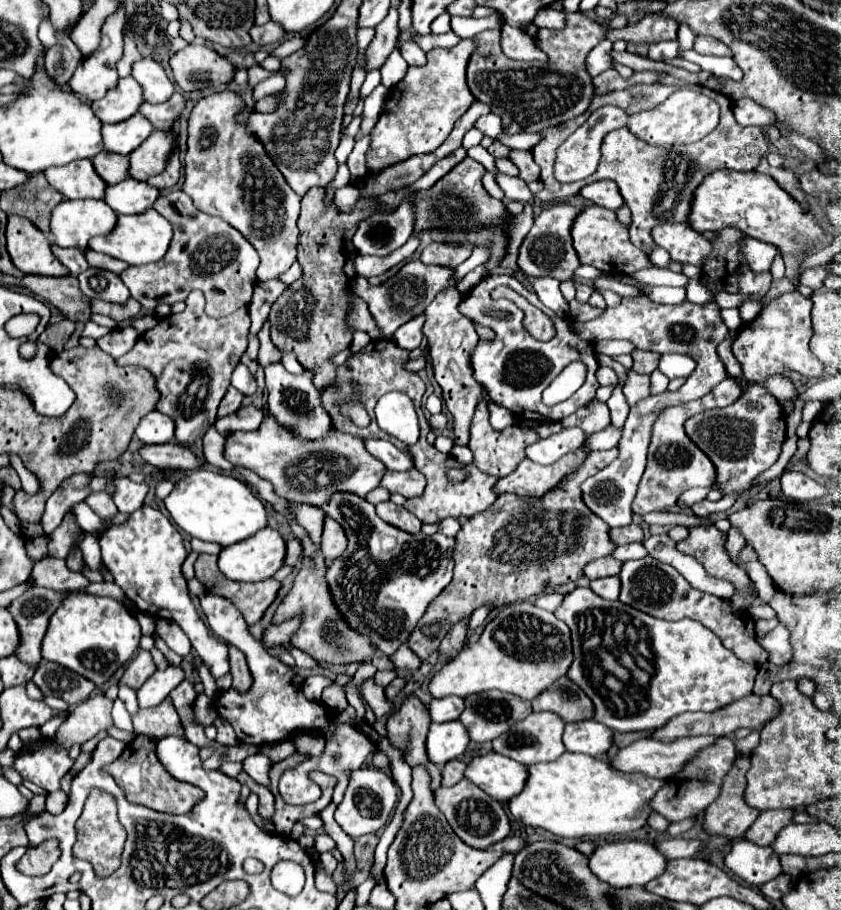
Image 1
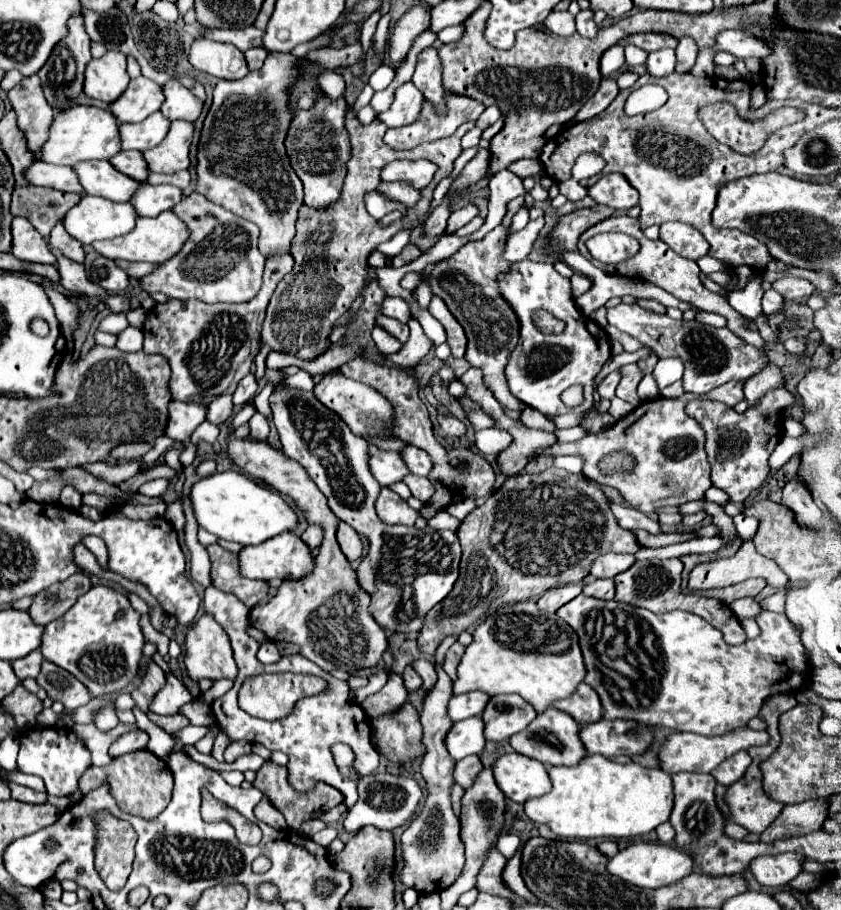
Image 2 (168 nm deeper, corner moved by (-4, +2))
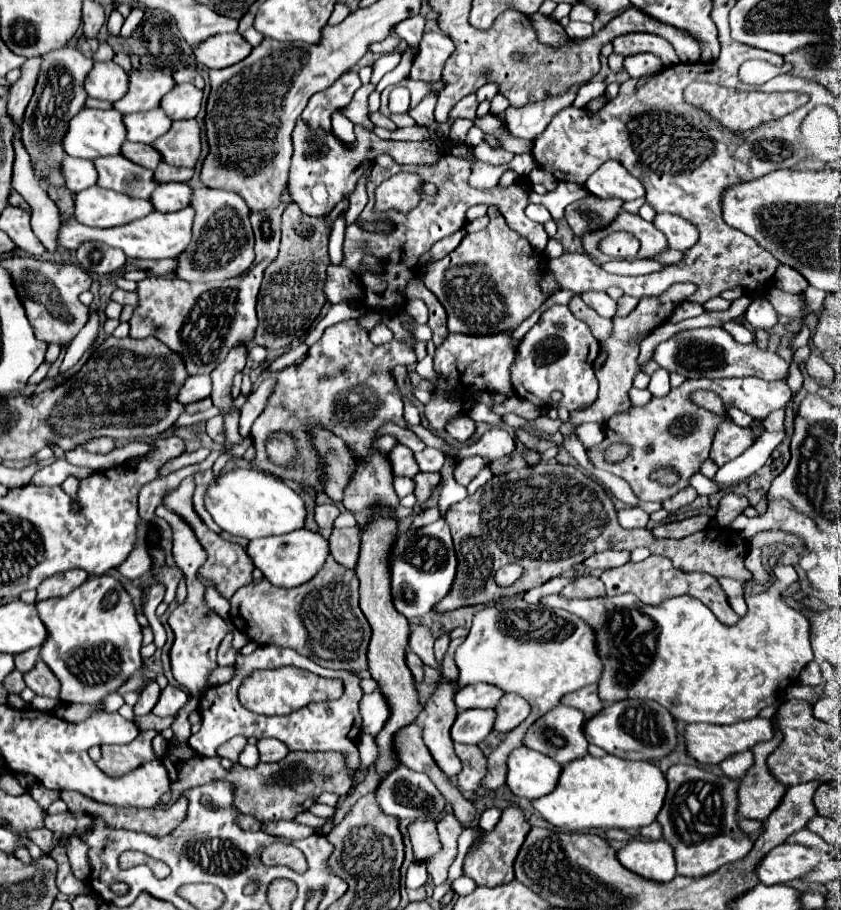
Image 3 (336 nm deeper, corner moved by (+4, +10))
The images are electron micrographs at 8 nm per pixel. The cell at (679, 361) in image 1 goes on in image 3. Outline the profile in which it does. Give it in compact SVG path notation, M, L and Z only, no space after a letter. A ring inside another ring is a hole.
M657 370L653 376L651 376L651 382L649 382L649 388L651 396L667 396L671 386L669 386L669 372L667 370Z

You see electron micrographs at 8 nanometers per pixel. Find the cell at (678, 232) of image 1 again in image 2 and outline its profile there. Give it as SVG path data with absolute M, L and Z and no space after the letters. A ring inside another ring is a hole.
M685 222L661 224L661 240L669 244L679 256L689 260L699 260L709 252L709 242L703 238L703 234Z

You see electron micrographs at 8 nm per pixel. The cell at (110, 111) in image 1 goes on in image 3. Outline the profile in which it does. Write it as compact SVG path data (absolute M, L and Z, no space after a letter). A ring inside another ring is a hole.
M137 70L129 76L127 94L117 100L113 106L123 114L153 110L159 108L165 94L169 94L175 86L175 80L169 74L159 70Z

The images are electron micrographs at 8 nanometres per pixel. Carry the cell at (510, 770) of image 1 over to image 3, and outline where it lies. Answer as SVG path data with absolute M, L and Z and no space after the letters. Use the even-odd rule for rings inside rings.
M517 748L509 756L507 786L515 796L535 800L557 788L561 766L549 756L531 748Z

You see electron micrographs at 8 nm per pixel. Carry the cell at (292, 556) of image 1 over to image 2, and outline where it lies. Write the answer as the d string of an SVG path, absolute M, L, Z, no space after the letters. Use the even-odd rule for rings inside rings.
M309 526L303 534L301 534L301 540L309 546L309 550L311 552L317 552L317 548L319 548L319 544L321 544L321 540L323 540L323 530L317 526Z

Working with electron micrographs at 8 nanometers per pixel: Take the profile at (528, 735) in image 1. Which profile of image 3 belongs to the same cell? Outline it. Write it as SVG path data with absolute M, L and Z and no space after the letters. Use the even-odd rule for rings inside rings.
M559 704L529 728L525 746L553 758L559 764L569 764L589 754L583 724L583 712Z

